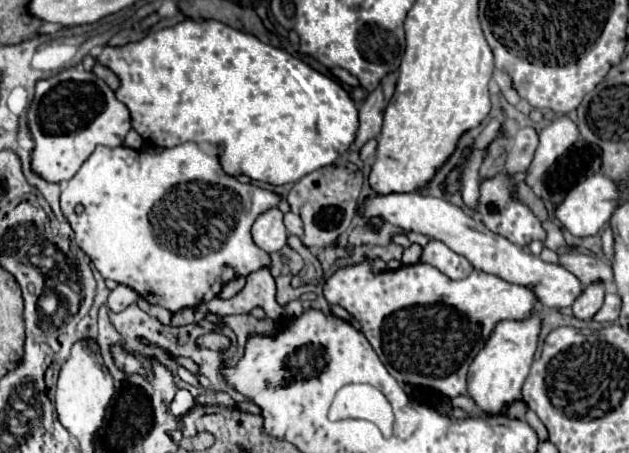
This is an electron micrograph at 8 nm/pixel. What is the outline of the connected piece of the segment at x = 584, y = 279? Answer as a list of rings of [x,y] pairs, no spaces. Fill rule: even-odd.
[[[567,253],[559,257],[559,263],[569,269],[583,285],[591,285],[597,281],[613,281],[613,267],[605,259],[597,259],[593,255],[583,253]]]

